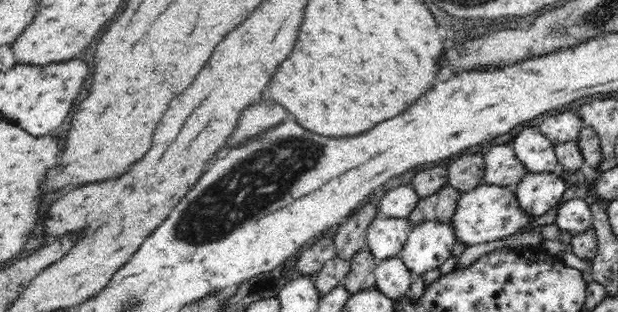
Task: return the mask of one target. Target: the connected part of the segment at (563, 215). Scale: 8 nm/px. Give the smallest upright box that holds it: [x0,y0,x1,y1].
[555,199,593,236]

